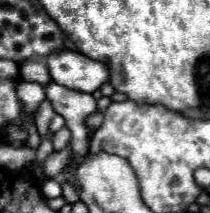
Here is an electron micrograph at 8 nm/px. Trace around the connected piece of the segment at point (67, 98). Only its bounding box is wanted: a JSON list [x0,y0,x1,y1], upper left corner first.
[45,81,97,157]

